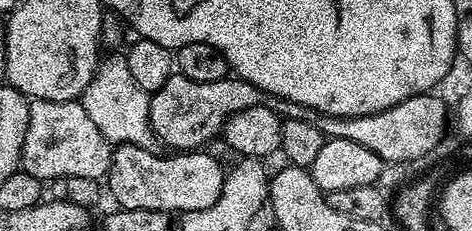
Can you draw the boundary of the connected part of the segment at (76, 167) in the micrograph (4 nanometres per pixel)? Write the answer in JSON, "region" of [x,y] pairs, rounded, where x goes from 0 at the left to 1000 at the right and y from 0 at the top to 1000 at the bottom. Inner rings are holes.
{"region":[[[64,433],[61,558],[53,558],[47,736],[106,784],[121,766],[189,766],[216,779],[233,732],[237,623],[197,541],[167,437]]]}

